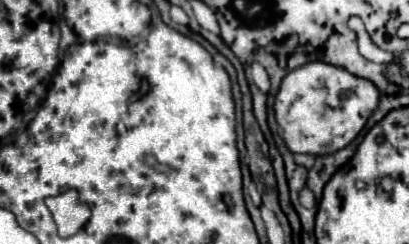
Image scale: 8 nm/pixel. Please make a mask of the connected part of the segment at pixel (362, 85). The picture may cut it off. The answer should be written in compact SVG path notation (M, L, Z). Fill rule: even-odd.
M309 62L283 78L279 94L275 96L275 118L291 152L315 156L333 154L361 132L367 118L377 108L377 102L379 90L373 82L325 62Z

